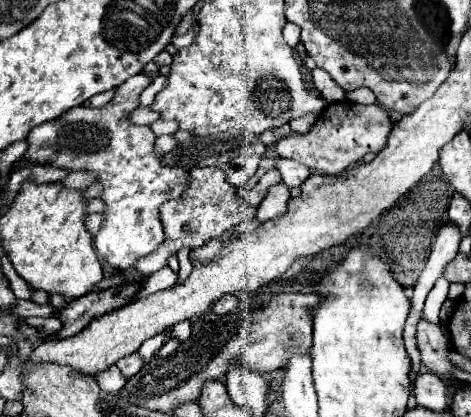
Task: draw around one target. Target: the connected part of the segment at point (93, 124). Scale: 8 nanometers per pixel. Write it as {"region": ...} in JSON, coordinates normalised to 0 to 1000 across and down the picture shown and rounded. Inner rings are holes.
{"region":[[[289,177],[289,182],[272,187],[259,206],[251,206],[246,230],[221,259],[161,254],[149,269],[140,269],[136,278],[106,288],[98,297],[85,297],[85,307],[72,307],[59,321],[64,355],[55,365],[55,384],[132,398],[144,412],[153,412],[153,408],[195,408],[195,412],[208,417],[208,432],[221,441],[217,480],[225,484],[225,508],[221,508],[225,532],[221,532],[217,552],[204,561],[200,590],[204,590],[204,604],[251,652],[285,652],[289,628],[301,614],[327,604],[335,595],[335,585],[348,576],[335,499],[348,480],[378,475],[395,451],[395,412],[382,408],[382,403],[344,398],[340,374],[327,369],[323,350],[327,350],[331,326],[318,312],[318,302],[285,302],[285,297],[272,293],[272,273],[293,254],[293,230],[314,201],[318,201],[318,187],[310,177]]]}

